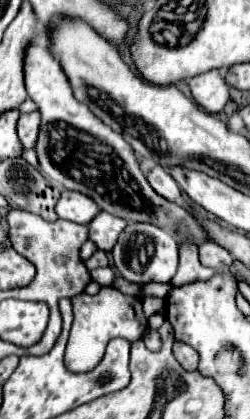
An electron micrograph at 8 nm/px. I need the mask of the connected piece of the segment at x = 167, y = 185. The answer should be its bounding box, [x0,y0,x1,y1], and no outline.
[146,166,181,202]

